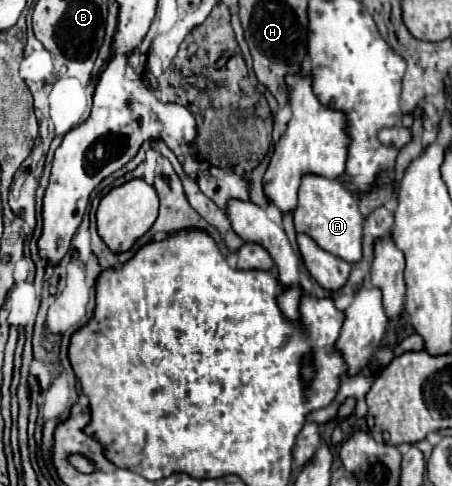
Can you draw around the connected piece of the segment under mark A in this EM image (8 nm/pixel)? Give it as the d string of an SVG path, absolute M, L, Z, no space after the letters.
M307 173L301 179L299 185L299 203L293 211L295 229L297 233L307 233L315 239L315 243L345 259L347 263L355 263L361 259L361 227L363 227L363 215L359 213L357 195L353 195L339 179L327 179L321 175Z

